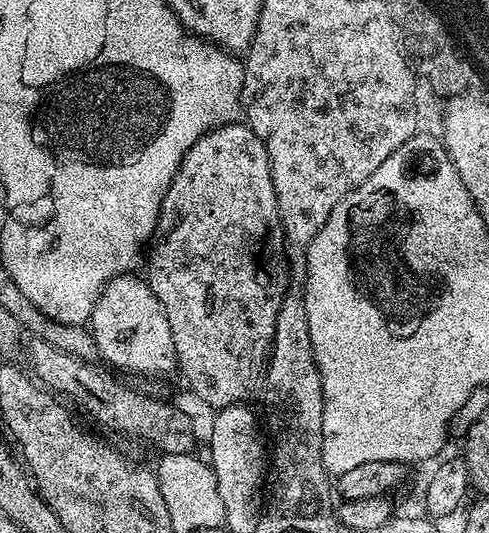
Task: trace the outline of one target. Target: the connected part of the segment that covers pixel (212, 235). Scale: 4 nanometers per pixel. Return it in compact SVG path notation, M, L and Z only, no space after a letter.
M229 122L210 129L206 135L198 138L198 142L194 142L194 146L190 146L162 198L156 231L146 252L146 282L152 287L153 294L162 302L162 310L166 310L166 322L170 322L170 334L174 338L179 375L184 375L184 380L192 387L193 394L202 403L209 404L212 410L219 410L231 404L242 404L251 401L251 396L261 395L268 353L272 350L272 339L278 322L278 310L282 306L284 295L290 290L290 265L286 255L284 228L280 225L278 198L274 194L270 158L266 154L266 146L262 146L262 138L258 138L258 134L254 134L254 130L248 127L247 123L236 123Z

